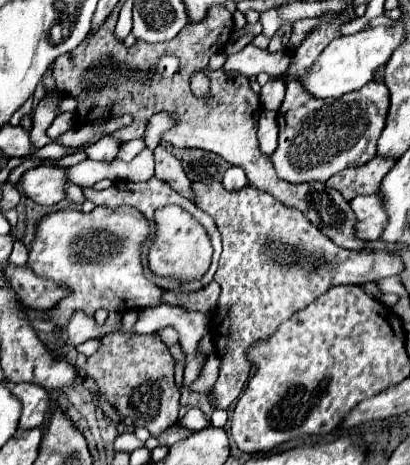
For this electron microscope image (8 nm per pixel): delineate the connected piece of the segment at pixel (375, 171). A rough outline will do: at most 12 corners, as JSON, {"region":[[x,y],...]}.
{"region":[[373,157],[363,167],[333,175],[327,187],[345,201],[377,193],[393,159]]}

